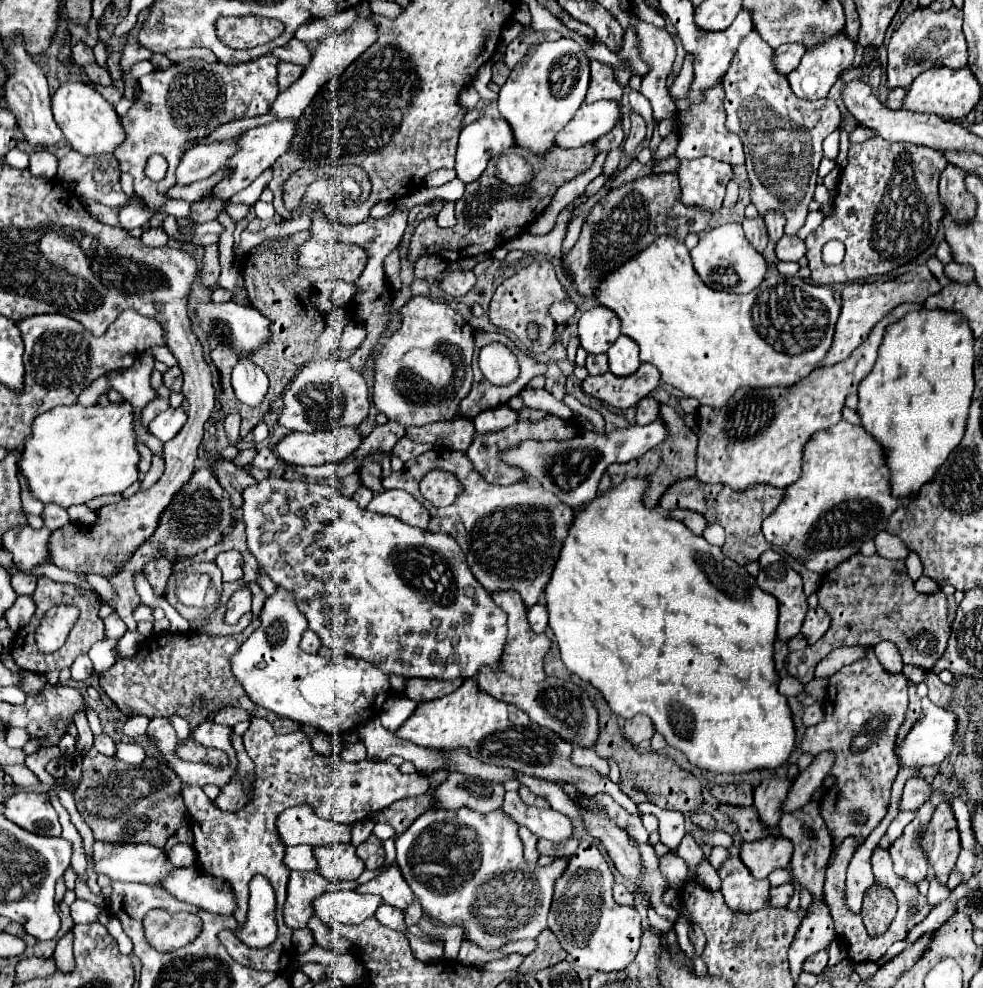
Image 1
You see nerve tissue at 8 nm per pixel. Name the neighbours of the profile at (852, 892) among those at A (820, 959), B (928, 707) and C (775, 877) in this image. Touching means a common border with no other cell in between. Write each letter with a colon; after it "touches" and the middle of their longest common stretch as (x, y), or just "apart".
A: apart
B: touches (909, 768)
C: apart

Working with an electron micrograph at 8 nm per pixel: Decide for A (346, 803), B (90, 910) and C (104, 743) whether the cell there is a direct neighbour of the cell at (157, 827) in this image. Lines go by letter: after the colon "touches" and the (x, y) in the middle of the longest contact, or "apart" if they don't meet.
A: touches (184, 803)
B: apart
C: touches (104, 753)

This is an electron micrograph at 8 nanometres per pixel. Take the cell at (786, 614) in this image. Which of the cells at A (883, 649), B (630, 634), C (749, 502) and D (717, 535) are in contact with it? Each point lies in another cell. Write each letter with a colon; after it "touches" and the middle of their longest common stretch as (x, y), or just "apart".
A: apart
B: touches (777, 604)
C: touches (763, 552)
D: apart

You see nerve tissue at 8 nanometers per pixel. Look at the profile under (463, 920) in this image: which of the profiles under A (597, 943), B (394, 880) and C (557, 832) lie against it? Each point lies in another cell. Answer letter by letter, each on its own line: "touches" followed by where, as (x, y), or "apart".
A: touches (553, 892)
B: touches (405, 879)
C: touches (509, 818)

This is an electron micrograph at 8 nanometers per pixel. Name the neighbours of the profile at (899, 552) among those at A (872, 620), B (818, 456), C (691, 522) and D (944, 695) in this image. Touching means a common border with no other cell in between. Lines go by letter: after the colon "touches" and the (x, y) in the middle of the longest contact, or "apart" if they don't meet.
A: touches (889, 558)
B: touches (877, 534)
C: apart
D: apart

